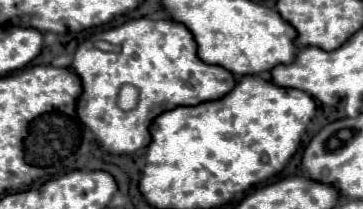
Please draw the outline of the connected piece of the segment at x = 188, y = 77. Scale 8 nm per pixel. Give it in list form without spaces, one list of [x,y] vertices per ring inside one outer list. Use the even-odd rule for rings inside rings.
[[[140,17],[106,31],[102,39],[110,41],[114,51],[104,53],[90,39],[77,48],[72,69],[80,75],[84,87],[78,99],[78,117],[110,153],[132,153],[148,147],[154,117],[180,105],[220,99],[236,85],[228,69],[212,67],[196,55],[194,35],[178,21]],[[126,83],[140,89],[140,103],[134,111],[122,111],[118,107],[118,91]]]

